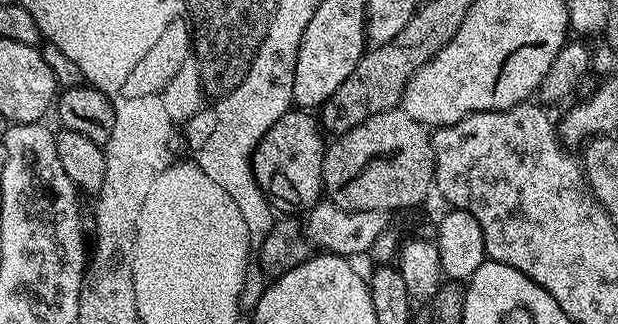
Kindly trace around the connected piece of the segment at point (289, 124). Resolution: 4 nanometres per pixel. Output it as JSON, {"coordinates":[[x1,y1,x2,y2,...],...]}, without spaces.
{"coordinates":[[292,110,277,119,257,142,251,158,257,186,273,201,274,207,309,210,320,203,323,190,324,129,310,111]]}

